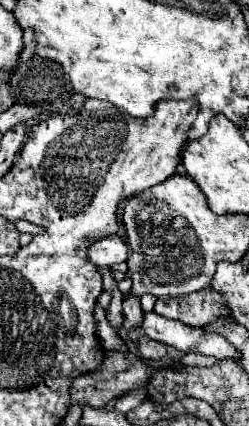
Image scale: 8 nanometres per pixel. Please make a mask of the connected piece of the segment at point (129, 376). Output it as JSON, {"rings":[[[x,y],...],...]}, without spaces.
{"rings":[[[106,350],[104,352],[104,360],[102,360],[102,368],[98,368],[96,372],[92,374],[84,374],[80,378],[76,378],[72,382],[72,390],[70,390],[70,396],[72,396],[72,402],[78,402],[78,404],[92,404],[96,408],[102,408],[106,406],[112,398],[116,396],[122,396],[130,390],[136,390],[136,388],[142,388],[148,384],[152,372],[148,372],[146,364],[140,362],[136,356],[130,358],[128,350]]]}

